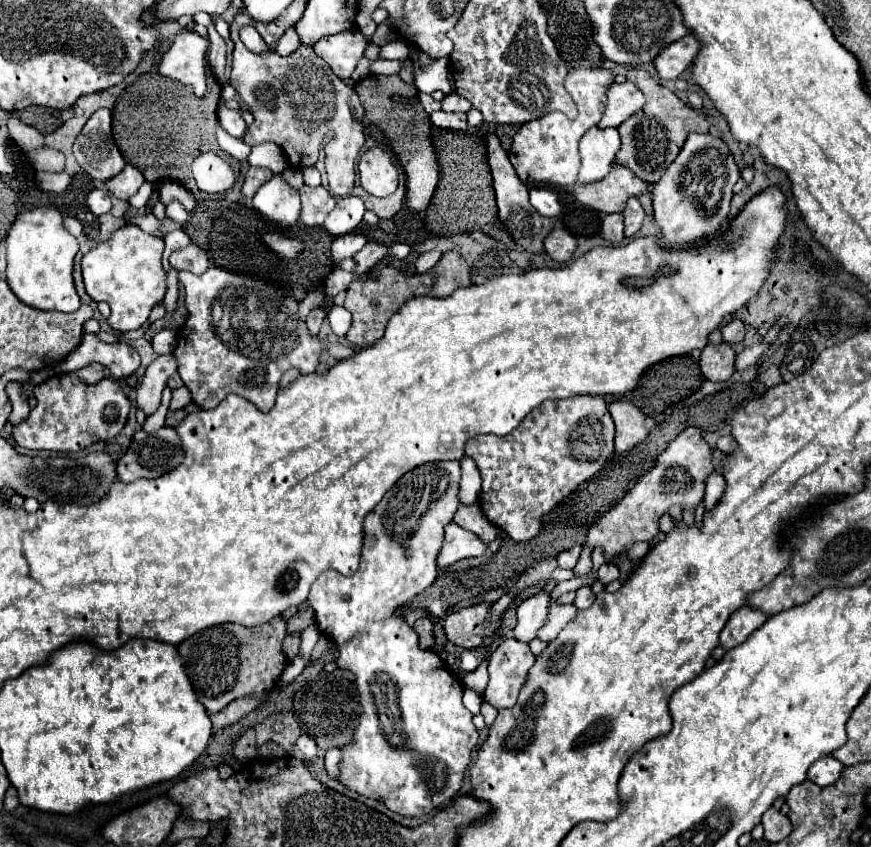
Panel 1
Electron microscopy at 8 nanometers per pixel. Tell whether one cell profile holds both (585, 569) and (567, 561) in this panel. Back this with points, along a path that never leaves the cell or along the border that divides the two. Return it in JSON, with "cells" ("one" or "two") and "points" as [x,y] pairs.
{"cells":"two","points":[[573,570],[575,568],[575,565],[577,564],[577,561],[579,560],[579,557],[581,556],[582,550],[585,547]]}

